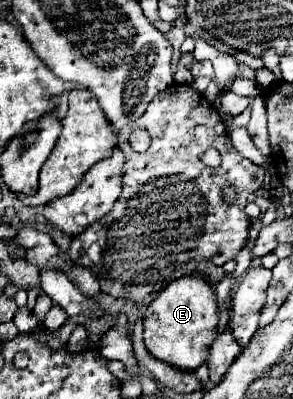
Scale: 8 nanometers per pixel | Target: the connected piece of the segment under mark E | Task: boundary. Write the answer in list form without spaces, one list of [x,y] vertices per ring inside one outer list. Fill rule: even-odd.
[[[192,272],[172,280],[158,296],[146,306],[144,312],[144,344],[148,352],[182,370],[196,370],[206,360],[206,348],[218,328],[218,302],[214,284],[204,280],[202,274]]]

